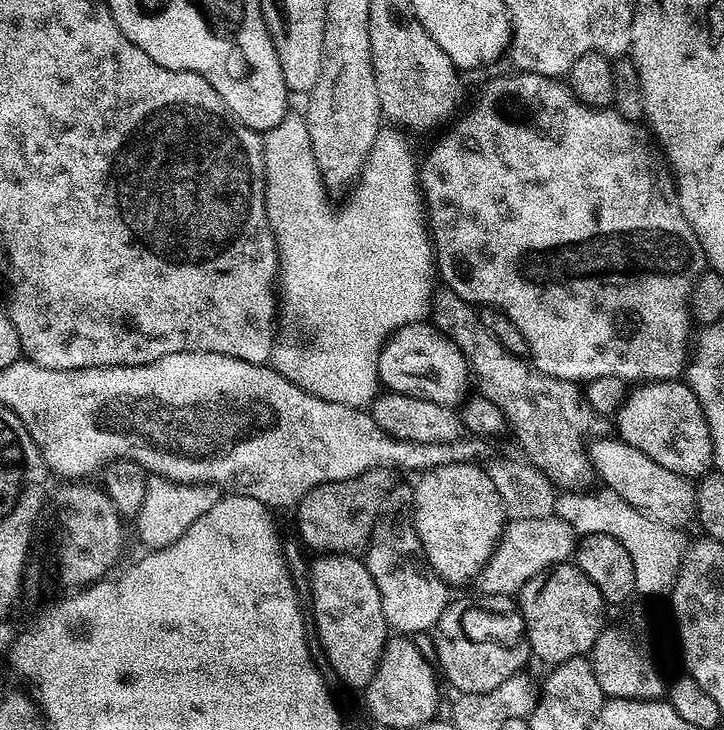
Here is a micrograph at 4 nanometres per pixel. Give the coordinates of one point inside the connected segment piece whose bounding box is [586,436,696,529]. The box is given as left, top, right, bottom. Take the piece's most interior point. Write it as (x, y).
(664, 497)

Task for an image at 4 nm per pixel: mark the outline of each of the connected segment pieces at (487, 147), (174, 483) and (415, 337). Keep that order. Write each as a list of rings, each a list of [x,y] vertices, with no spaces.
[[[519,70],[513,71],[511,74],[513,76],[494,77],[493,80],[477,94],[476,101],[468,108],[468,113],[466,113],[460,121],[457,119],[455,123],[451,125],[453,128],[429,150],[428,157],[425,158],[424,164],[422,160],[418,168],[418,188],[422,193],[423,207],[426,209],[426,224],[430,229],[430,239],[434,253],[434,268],[438,273],[439,279],[440,276],[444,279],[441,280],[443,287],[454,290],[454,294],[458,294],[458,298],[462,298],[467,304],[473,306],[485,304],[483,306],[485,309],[501,312],[506,319],[514,322],[514,326],[518,326],[518,330],[522,330],[522,338],[526,338],[526,342],[528,343],[528,356],[530,357],[531,363],[538,371],[543,372],[546,376],[553,376],[559,380],[571,380],[573,382],[587,382],[594,378],[602,378],[603,376],[622,378],[626,382],[677,379],[677,377],[685,371],[686,365],[690,360],[690,340],[688,344],[688,335],[691,334],[692,328],[694,329],[694,321],[690,311],[692,288],[696,285],[696,281],[704,275],[706,271],[706,261],[702,246],[698,242],[698,238],[694,234],[690,222],[686,222],[686,214],[682,214],[682,206],[676,193],[676,177],[672,175],[672,169],[668,161],[665,160],[663,151],[658,147],[647,127],[641,126],[635,120],[622,118],[620,113],[612,108],[591,108],[590,105],[583,104],[563,79]]]
[[[149,475],[146,482],[146,498],[142,498],[142,510],[134,518],[136,536],[148,550],[165,548],[170,542],[178,542],[210,506],[214,506],[222,495],[214,484],[182,484],[178,480],[167,480],[165,476]]]
[[[428,322],[402,326],[384,341],[378,358],[378,374],[380,384],[387,391],[438,402],[447,408],[456,408],[470,392],[470,373],[464,355],[454,341]]]

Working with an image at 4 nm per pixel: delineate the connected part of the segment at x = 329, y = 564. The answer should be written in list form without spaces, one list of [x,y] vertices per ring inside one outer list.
[[[327,554],[317,555],[315,559],[310,564],[310,614],[317,620],[321,648],[341,685],[367,689],[390,639],[386,614],[382,614],[382,594],[378,594],[378,586],[374,586],[374,578],[363,559]]]

